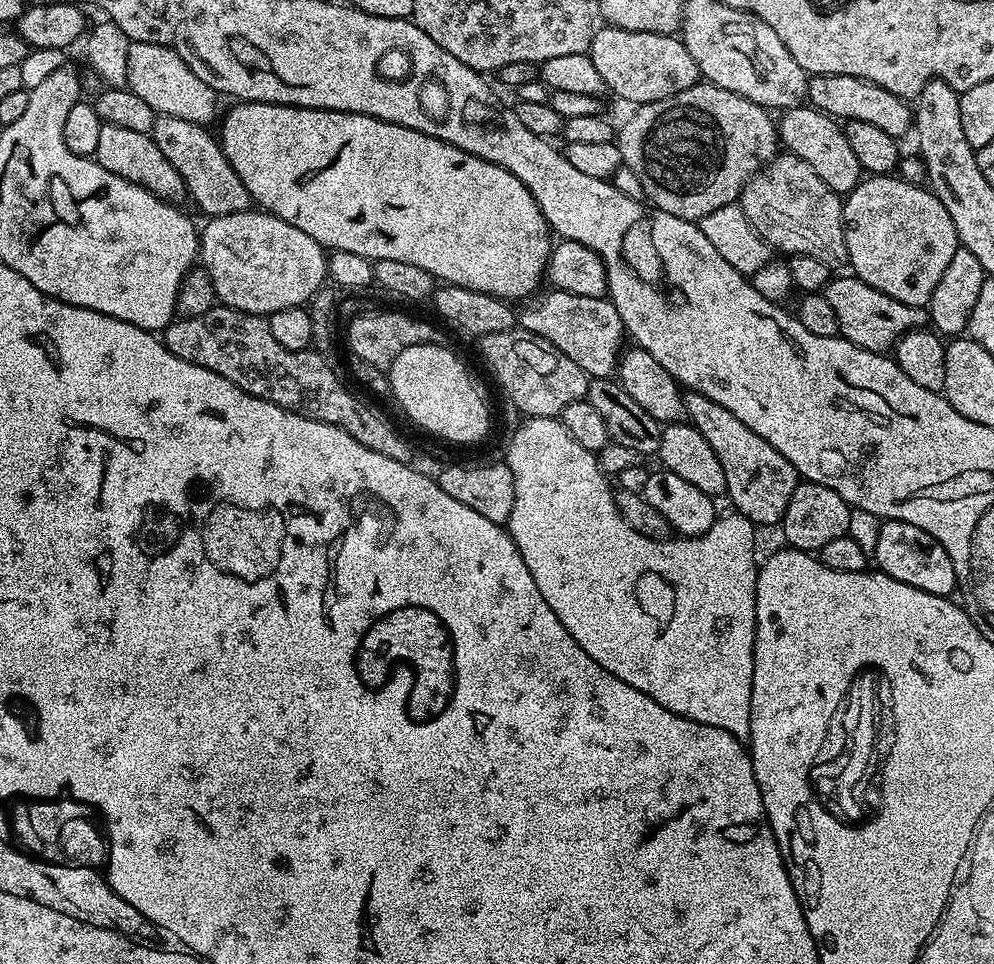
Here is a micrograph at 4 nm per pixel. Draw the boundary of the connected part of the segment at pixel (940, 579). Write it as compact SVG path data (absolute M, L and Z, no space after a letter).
M886 520L881 523L874 564L890 578L898 578L898 582L906 582L918 590L926 590L926 594L951 597L957 591L954 562L950 562L950 554L946 554L943 546L934 538L930 538L926 530L910 526L910 522Z

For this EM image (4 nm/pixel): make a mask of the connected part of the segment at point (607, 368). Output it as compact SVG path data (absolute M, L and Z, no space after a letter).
M559 290L547 291L523 301L524 309L518 312L519 327L546 338L546 342L554 342L554 346L558 346L566 358L582 366L590 378L609 379L615 373L618 357L626 344L624 323L612 301L607 298L582 298L578 294Z

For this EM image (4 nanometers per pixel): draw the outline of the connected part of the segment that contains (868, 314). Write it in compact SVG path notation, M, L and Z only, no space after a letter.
M844 274L833 275L822 294L826 302L830 302L834 315L838 317L840 335L845 340L854 342L854 346L884 354L895 349L896 343L908 332L923 329L929 323L927 307L906 306L906 302L898 302L898 298L882 294L882 290L862 282L854 274L840 275Z

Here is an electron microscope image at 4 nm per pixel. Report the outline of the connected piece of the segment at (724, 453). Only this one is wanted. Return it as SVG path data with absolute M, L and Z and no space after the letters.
M691 390L684 392L684 407L687 419L700 431L702 438L710 442L710 450L718 454L718 462L722 462L722 470L726 473L726 496L741 512L745 521L753 525L776 524L783 521L786 506L790 506L790 498L794 490L802 483L802 477L766 442L766 438L758 438L746 422L738 422L730 410L718 406L718 402L710 402L702 394Z

